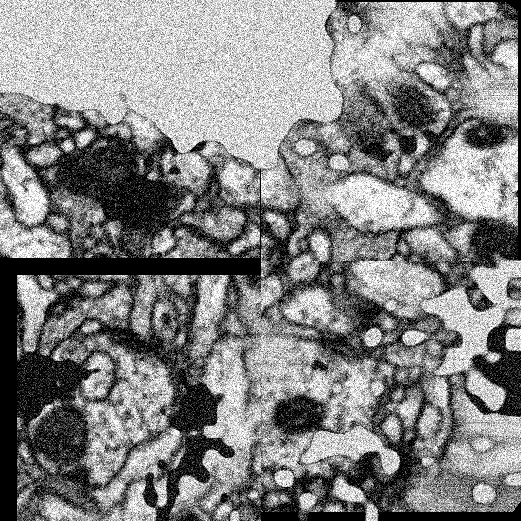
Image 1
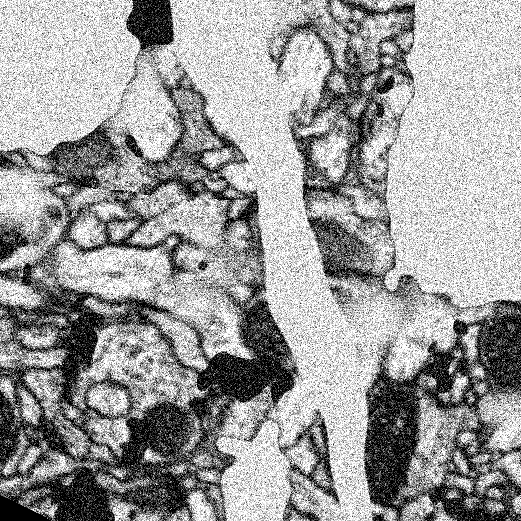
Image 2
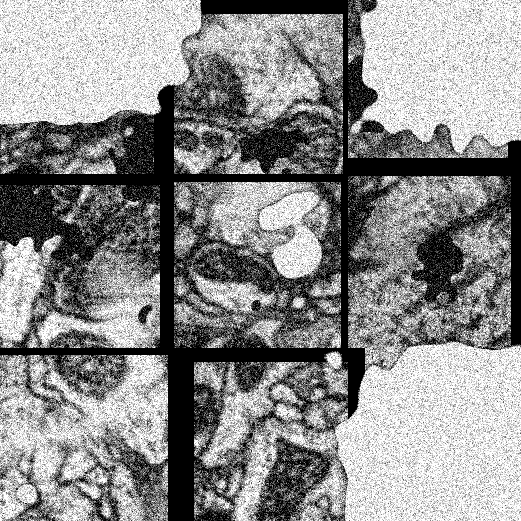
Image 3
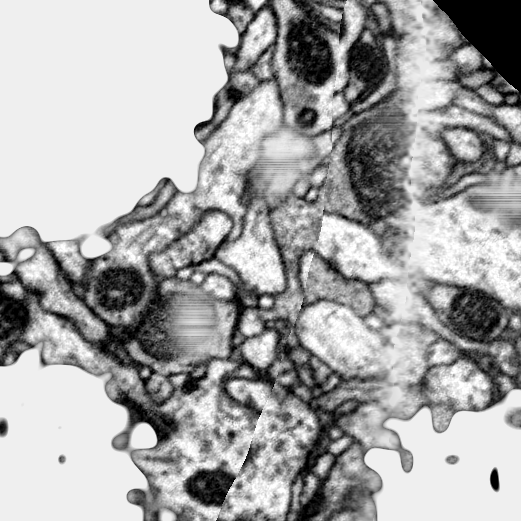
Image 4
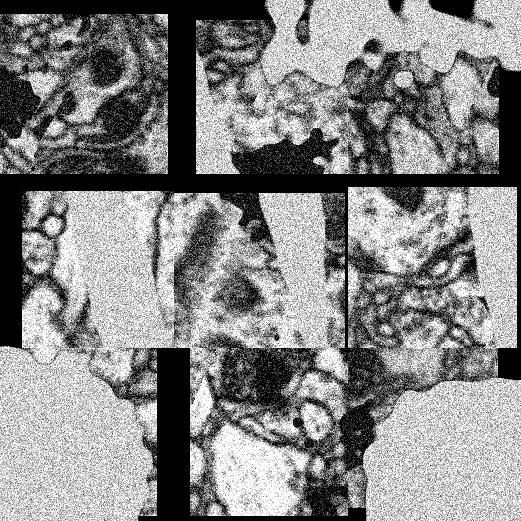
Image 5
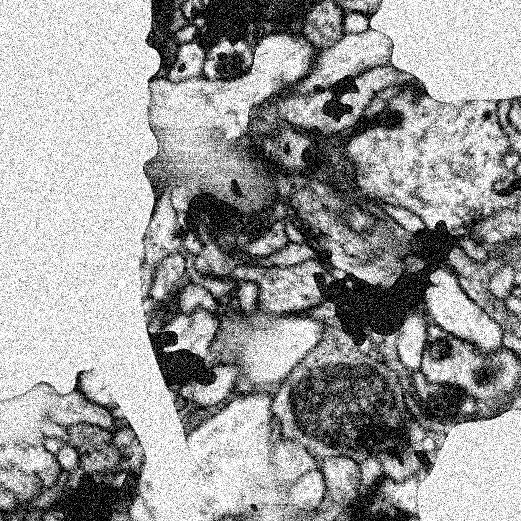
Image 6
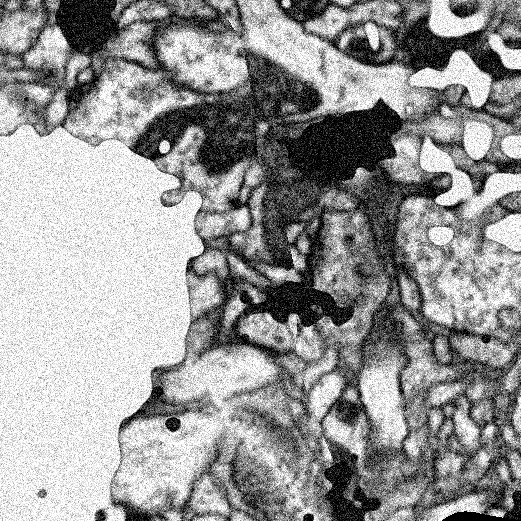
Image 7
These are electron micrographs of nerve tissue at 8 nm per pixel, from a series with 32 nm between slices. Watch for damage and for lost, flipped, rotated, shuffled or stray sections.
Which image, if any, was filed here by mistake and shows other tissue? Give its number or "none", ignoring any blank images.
3

